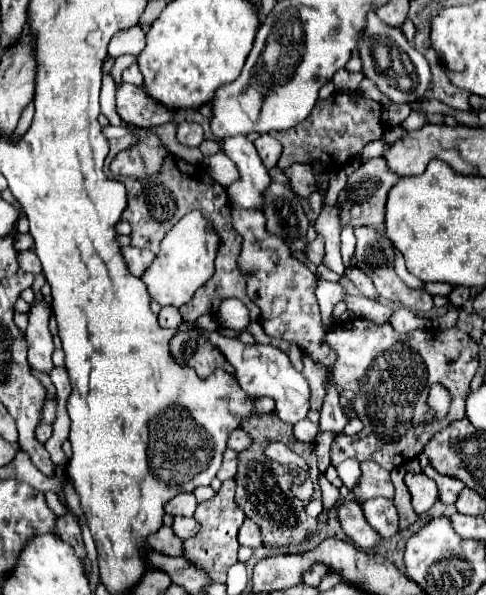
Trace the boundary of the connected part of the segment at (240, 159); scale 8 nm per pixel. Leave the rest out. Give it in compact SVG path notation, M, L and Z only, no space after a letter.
M232 136L222 142L222 150L240 170L240 180L228 188L230 204L240 208L260 208L262 192L270 182L268 170L264 168L254 144L244 136Z

